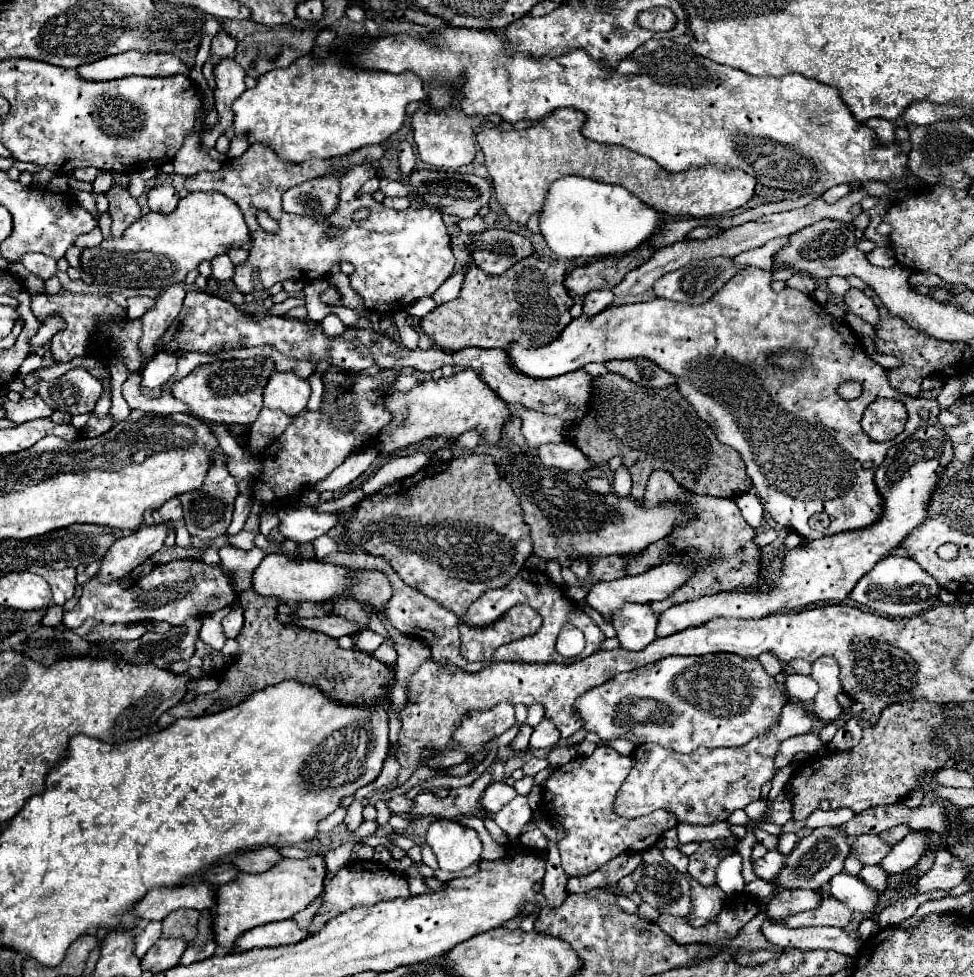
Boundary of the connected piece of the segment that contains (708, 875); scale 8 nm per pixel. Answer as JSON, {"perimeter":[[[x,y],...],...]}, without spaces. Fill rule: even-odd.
{"perimeter":[[[733,840],[701,842],[699,850],[689,856],[689,874],[703,886],[715,884],[717,862],[721,862],[725,854],[731,854],[735,850],[737,850],[737,842]]]}

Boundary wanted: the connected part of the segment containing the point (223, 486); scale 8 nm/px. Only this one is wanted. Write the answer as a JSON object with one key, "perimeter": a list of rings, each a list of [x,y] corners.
{"perimeter":[[[213,462],[207,476],[205,476],[203,486],[199,490],[193,490],[193,492],[187,492],[187,494],[179,496],[183,512],[185,512],[185,524],[187,524],[189,534],[197,536],[201,540],[213,540],[213,538],[225,534],[229,524],[231,524],[235,498],[237,498],[235,478],[229,474],[229,470],[223,464]]]}

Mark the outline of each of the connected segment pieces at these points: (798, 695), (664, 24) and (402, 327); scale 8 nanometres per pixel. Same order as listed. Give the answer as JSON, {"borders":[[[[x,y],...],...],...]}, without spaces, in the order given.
{"borders":[[[[791,674],[791,676],[787,676],[787,682],[785,682],[785,690],[791,700],[811,700],[811,698],[815,698],[817,688],[819,686],[811,676]]],[[[649,8],[637,16],[637,24],[647,30],[663,32],[671,30],[677,24],[677,18],[669,8]]],[[[397,312],[397,314],[391,314],[391,316],[395,316],[395,324],[397,324],[397,328],[399,328],[399,336],[401,336],[401,342],[403,342],[403,346],[407,346],[407,348],[417,348],[417,342],[419,342],[419,334],[417,334],[417,330],[415,328],[411,328],[409,324],[405,324],[405,318],[403,316],[407,316],[405,312]]]]}

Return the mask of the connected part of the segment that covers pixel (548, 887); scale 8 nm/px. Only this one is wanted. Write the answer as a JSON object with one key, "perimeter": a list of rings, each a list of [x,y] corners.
{"perimeter":[[[549,842],[549,850],[547,850],[547,872],[543,876],[543,896],[545,897],[546,907],[557,908],[565,902],[567,898],[567,874],[561,868],[561,860],[559,860],[559,850],[555,842]]]}

